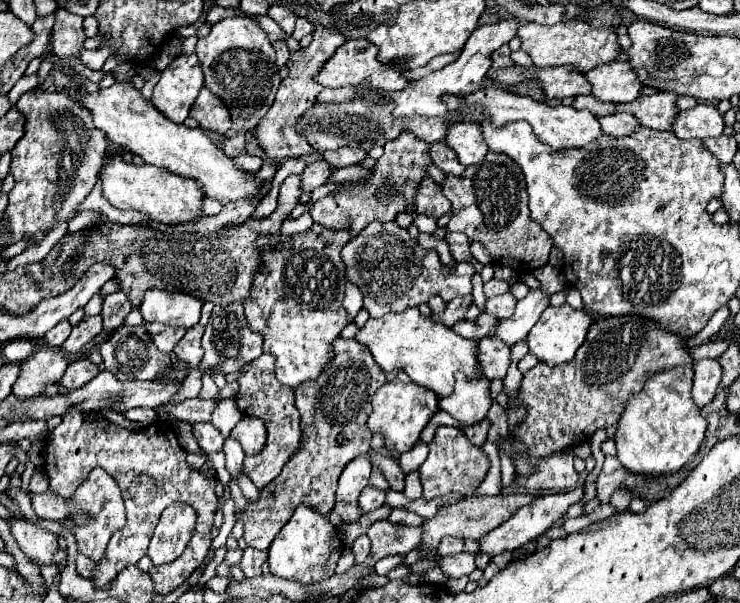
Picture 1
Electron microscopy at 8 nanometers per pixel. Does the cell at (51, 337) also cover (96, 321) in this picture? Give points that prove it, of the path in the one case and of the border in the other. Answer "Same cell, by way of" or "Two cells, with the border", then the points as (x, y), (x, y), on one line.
Two cells, with the border (61, 348), (62, 344), (65, 344), (65, 341), (68, 339), (68, 336), (70, 336), (73, 327)

